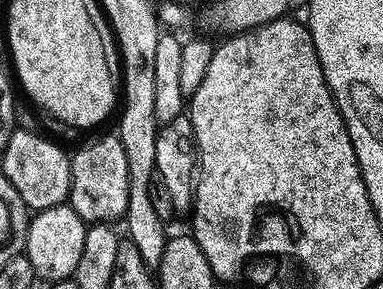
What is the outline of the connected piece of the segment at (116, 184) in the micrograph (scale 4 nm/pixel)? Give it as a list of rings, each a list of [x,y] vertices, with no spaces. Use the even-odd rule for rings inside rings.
[[[101,138],[82,150],[72,151],[67,202],[86,224],[113,224],[116,218],[117,221],[124,219],[128,199],[127,152],[123,152],[120,138]]]

